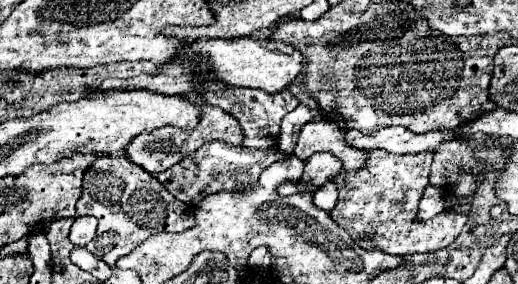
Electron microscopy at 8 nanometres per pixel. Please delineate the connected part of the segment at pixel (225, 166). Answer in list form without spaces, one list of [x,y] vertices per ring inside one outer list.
[[[210,141],[202,145],[198,151],[194,151],[190,157],[184,157],[178,165],[162,171],[158,175],[158,181],[180,201],[188,205],[196,205],[202,197],[210,193],[244,193],[248,187],[252,187],[260,173],[272,165],[274,161],[280,161],[288,155],[284,155],[278,147],[276,149],[248,149],[248,147],[230,147],[224,141]]]

